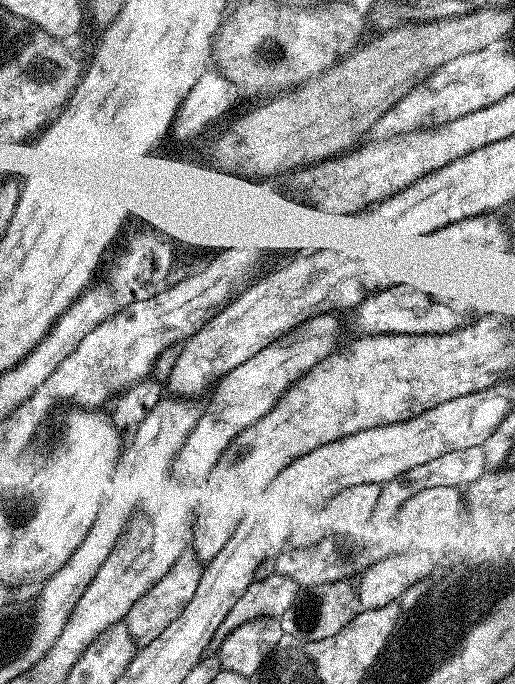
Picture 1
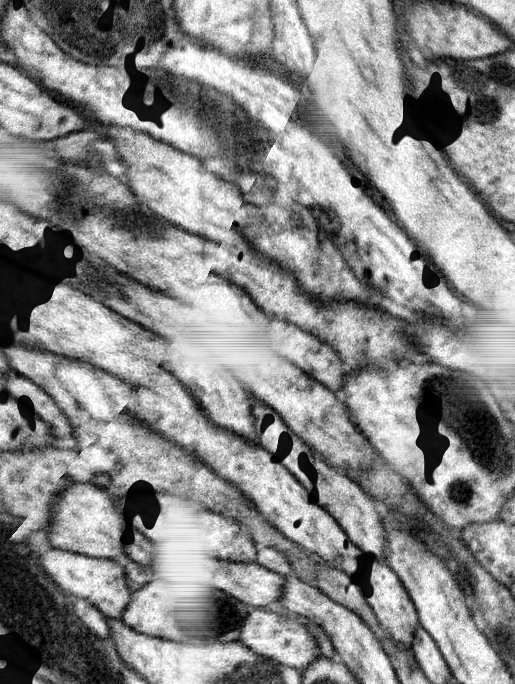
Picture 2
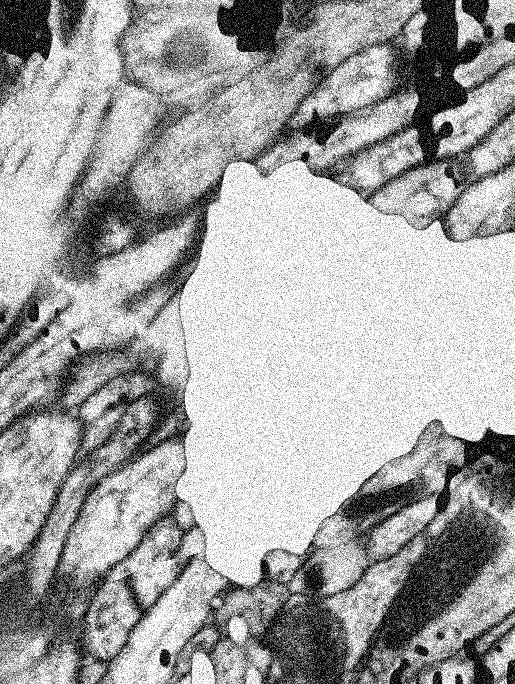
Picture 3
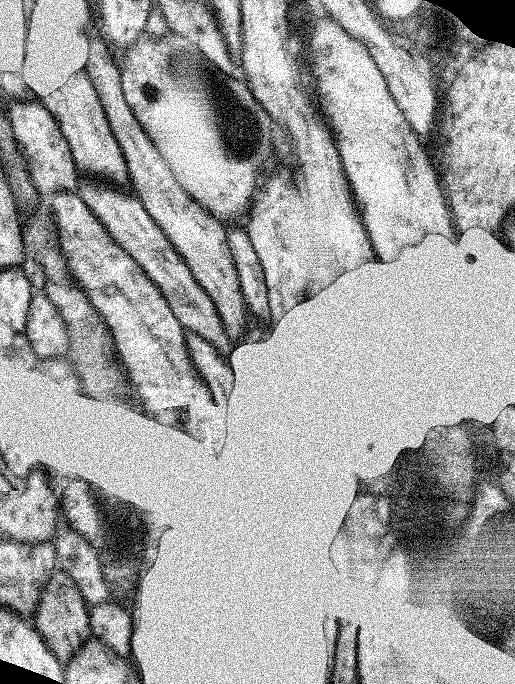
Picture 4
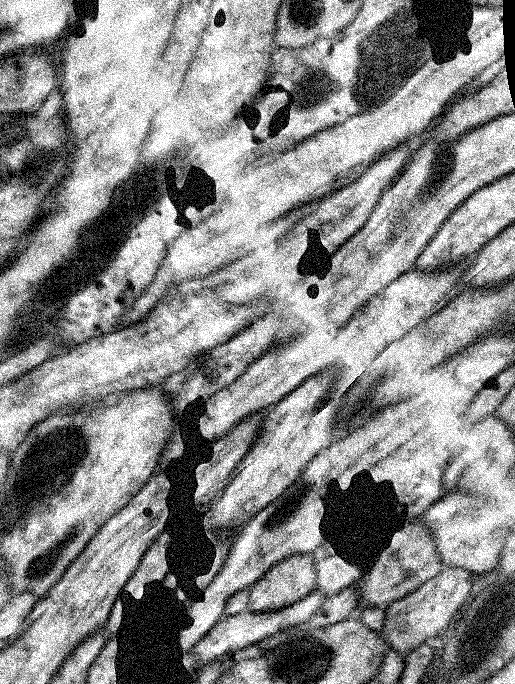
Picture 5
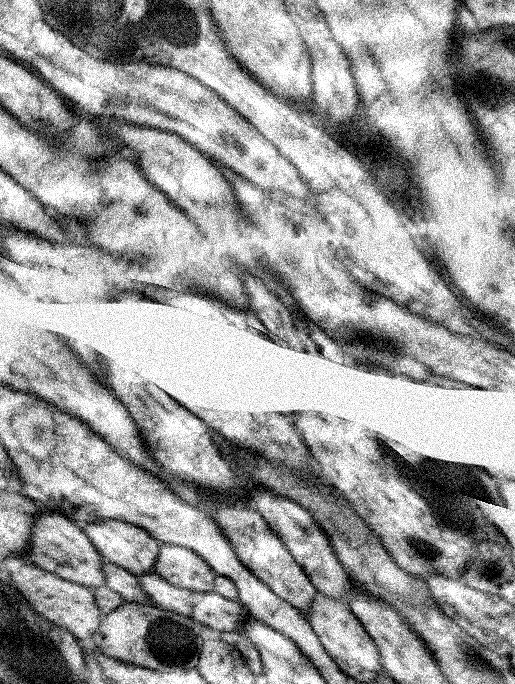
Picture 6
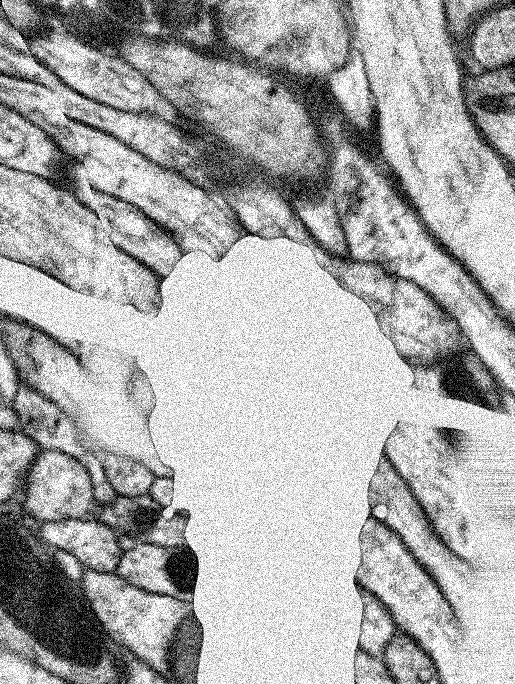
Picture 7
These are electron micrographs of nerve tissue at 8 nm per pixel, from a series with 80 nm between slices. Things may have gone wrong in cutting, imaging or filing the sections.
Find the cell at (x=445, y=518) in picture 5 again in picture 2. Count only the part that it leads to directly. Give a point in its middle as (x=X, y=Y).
(x=34, y=482)

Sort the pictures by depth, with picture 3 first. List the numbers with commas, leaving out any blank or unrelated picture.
3, 1, 7, 4, 2, 6, 5

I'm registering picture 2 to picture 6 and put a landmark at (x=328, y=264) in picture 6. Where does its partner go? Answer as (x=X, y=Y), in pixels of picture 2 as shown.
(x=336, y=259)

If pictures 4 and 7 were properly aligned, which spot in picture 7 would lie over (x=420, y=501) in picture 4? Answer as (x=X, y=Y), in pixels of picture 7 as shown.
(x=189, y=102)

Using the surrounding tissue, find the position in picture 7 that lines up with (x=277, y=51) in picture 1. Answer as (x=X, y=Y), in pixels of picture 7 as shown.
(x=295, y=38)

